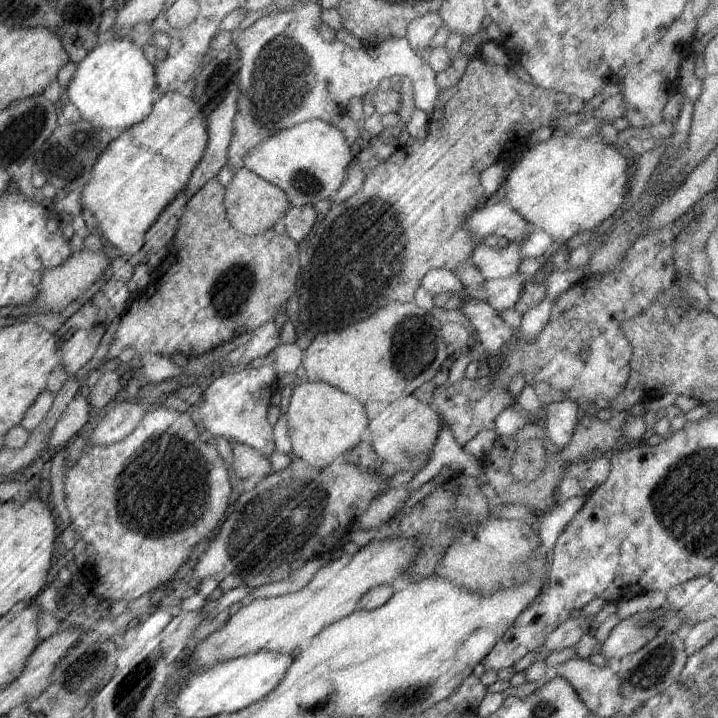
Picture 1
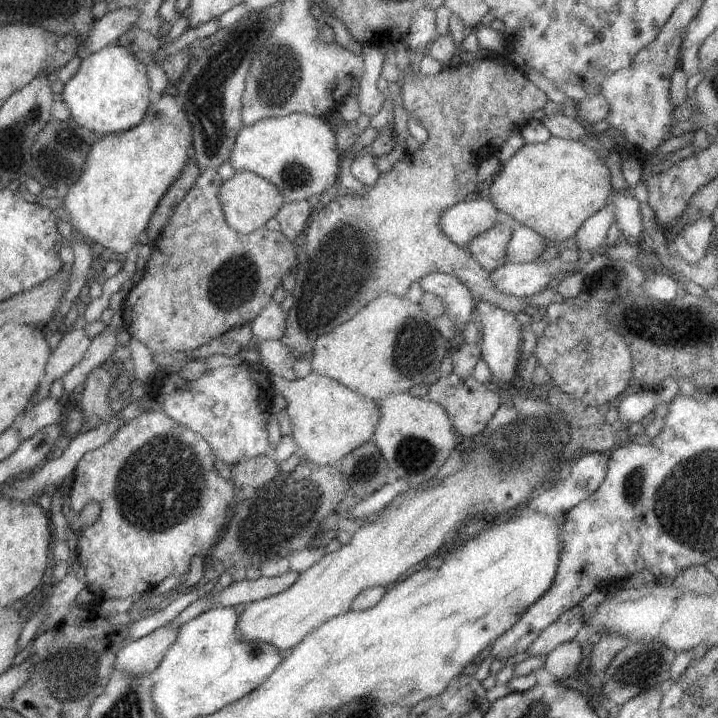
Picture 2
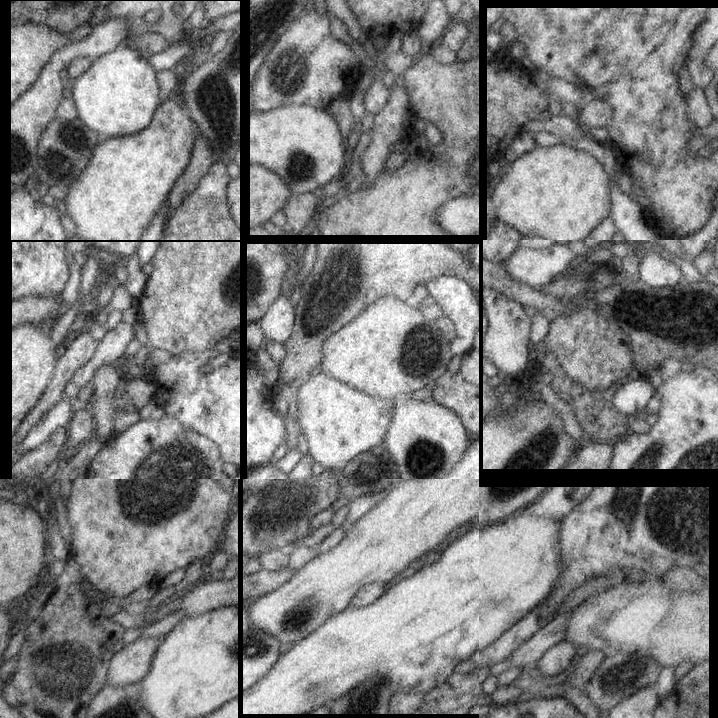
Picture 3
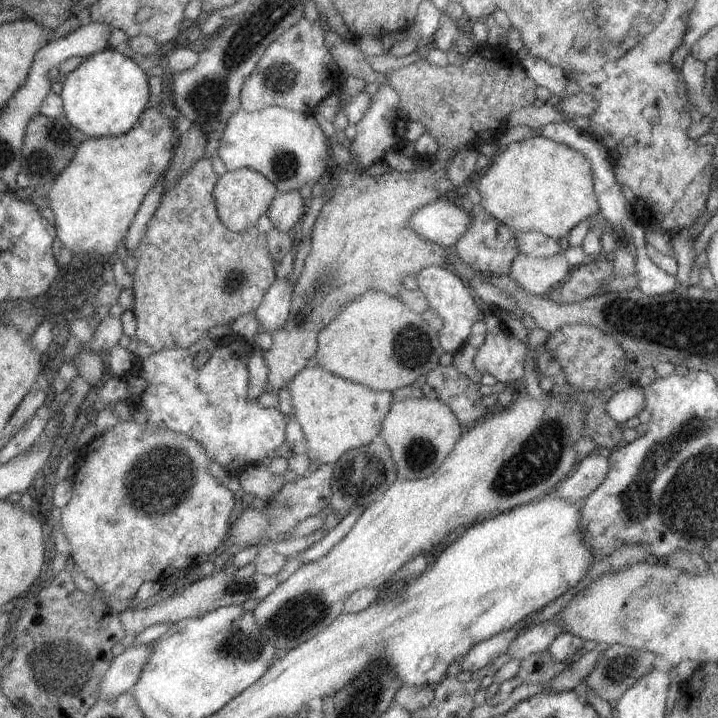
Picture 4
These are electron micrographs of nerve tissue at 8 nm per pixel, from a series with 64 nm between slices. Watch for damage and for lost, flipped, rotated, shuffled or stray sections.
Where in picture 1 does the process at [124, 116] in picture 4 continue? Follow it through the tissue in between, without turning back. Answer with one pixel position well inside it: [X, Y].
[113, 87]

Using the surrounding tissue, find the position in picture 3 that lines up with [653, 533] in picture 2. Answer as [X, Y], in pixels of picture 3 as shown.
[644, 541]

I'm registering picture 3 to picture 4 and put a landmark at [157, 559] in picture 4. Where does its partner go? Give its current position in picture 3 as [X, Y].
[155, 559]

